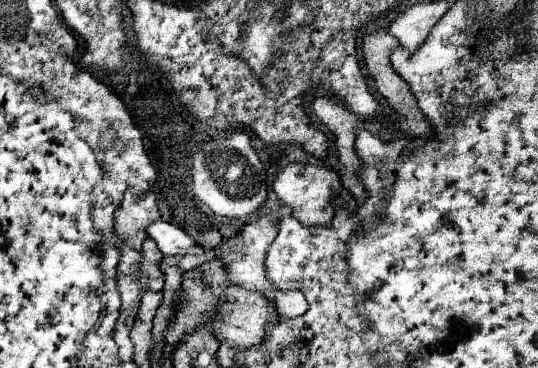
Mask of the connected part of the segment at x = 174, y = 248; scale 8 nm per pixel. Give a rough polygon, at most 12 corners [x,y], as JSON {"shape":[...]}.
{"shape":[[156,220],[146,228],[162,254],[200,254],[180,228]]}

